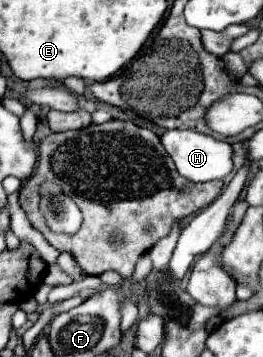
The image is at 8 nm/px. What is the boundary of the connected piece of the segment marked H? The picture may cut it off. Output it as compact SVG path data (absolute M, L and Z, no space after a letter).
M165 131L161 135L161 143L165 151L177 165L177 171L189 181L211 181L211 179L225 179L233 169L233 147L227 141L219 141L211 135L201 135L195 131Z

